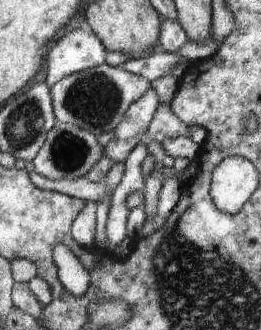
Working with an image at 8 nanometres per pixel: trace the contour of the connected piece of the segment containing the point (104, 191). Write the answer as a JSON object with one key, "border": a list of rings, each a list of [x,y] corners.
{"border":[[[115,163],[105,178],[93,182],[87,177],[79,177],[75,180],[61,179],[52,181],[41,176],[37,171],[29,173],[33,186],[44,191],[63,193],[84,201],[95,202],[96,205],[113,194],[115,187],[121,182],[126,169],[126,163]]]}

